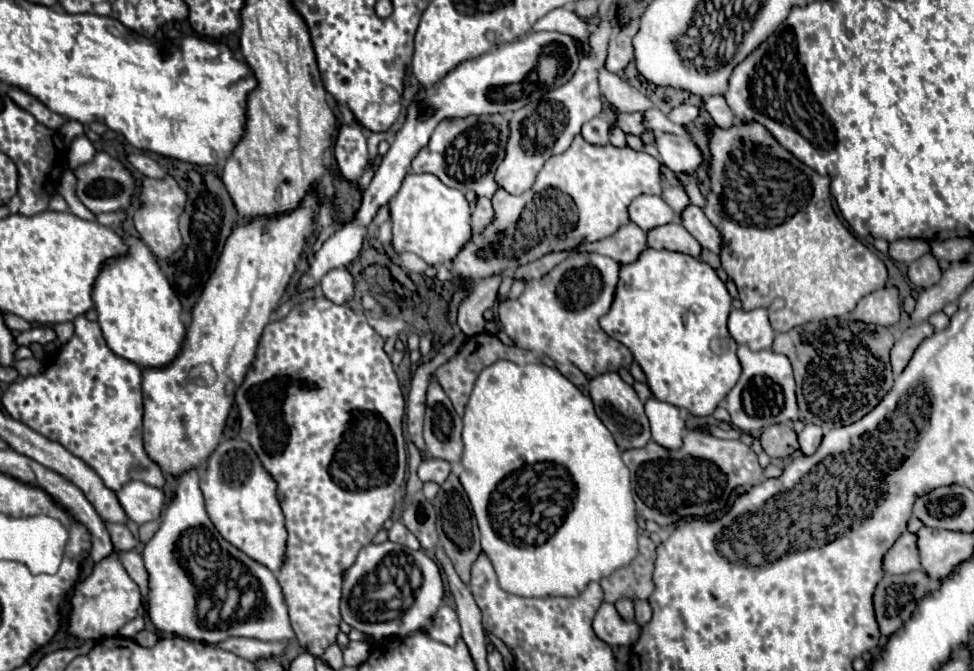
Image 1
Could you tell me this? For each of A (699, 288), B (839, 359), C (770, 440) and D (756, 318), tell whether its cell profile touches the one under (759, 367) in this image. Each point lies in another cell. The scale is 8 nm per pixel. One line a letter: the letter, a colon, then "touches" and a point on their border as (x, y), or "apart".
A: touches (738, 376)
B: touches (793, 378)
C: touches (772, 424)
D: touches (753, 349)

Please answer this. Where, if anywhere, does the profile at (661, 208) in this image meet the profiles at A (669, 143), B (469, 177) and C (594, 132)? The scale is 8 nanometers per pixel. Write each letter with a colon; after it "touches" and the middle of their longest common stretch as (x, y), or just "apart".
A: apart
B: apart
C: apart

